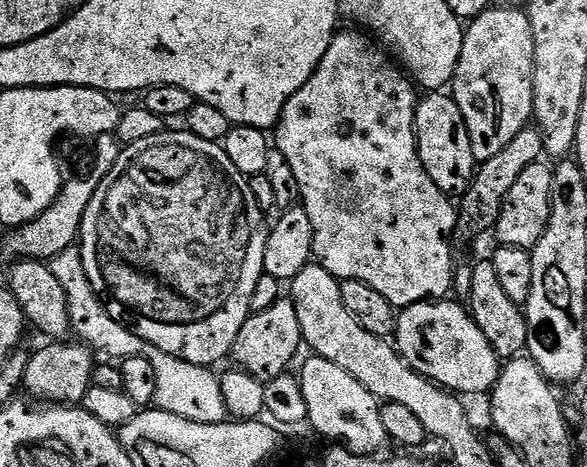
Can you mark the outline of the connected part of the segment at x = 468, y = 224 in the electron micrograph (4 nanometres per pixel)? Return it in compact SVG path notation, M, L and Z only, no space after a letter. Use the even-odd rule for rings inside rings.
M529 127L518 131L494 159L486 159L479 162L476 170L476 178L472 181L472 186L468 188L458 201L458 220L456 222L456 233L472 237L475 233L484 233L495 230L496 220L500 217L500 212L504 206L504 197L514 187L518 180L518 175L530 167L530 163L541 160L545 156L544 140L539 129Z

